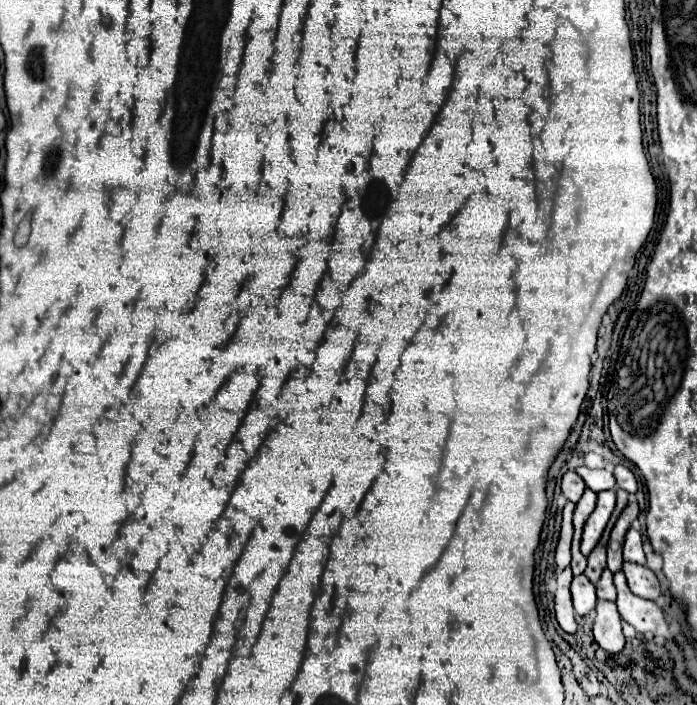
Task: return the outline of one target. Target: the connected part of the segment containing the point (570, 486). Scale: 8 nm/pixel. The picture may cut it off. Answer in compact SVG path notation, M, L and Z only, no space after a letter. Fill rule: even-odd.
M574 471L564 473L564 477L562 477L562 493L564 493L564 497L568 501L578 503L582 493L584 493L584 489L586 489L586 483L580 479L580 475L576 475Z

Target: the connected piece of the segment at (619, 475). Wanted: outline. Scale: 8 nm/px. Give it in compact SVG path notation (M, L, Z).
M616 465L616 469L614 469L614 477L616 477L616 485L618 485L620 489L624 489L624 491L628 491L628 493L636 493L638 483L636 483L634 473L632 473L628 467L624 467L624 465Z

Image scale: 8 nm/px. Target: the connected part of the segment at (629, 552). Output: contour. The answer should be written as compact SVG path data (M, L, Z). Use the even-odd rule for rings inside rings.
M630 529L626 533L626 541L624 541L624 561L646 565L644 551L642 551L642 541L640 541L640 533L636 529Z

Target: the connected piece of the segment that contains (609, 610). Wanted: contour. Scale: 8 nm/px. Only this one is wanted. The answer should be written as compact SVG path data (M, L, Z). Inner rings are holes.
M598 601L594 619L594 639L610 655L616 655L624 649L622 619L616 609L616 603Z

